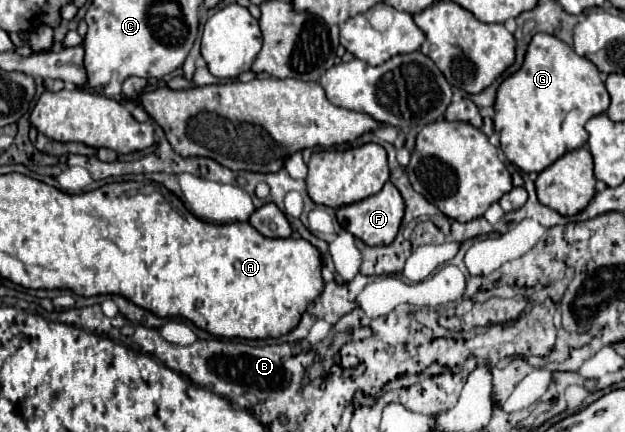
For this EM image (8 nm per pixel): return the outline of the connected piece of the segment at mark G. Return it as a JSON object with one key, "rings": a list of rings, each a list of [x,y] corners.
{"rings":[[[535,34],[525,54],[525,62],[521,70],[505,78],[497,90],[493,124],[501,142],[501,150],[505,152],[507,160],[527,174],[531,172],[539,174],[567,152],[585,146],[589,140],[585,122],[593,116],[603,114],[607,108],[609,108],[609,94],[593,62],[589,62],[583,56],[577,56],[571,46],[567,46],[565,42],[561,42],[551,34]]]}

